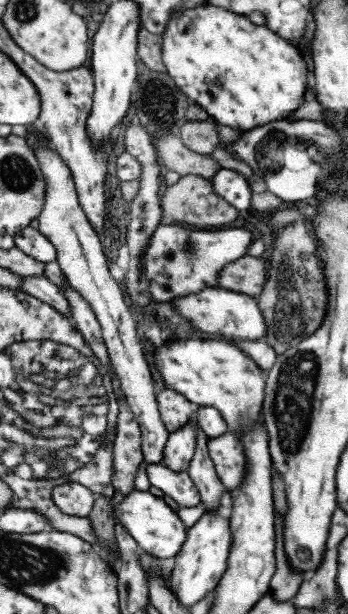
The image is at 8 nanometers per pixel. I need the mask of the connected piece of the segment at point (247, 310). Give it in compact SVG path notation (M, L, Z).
M207 286L205 289L192 294L185 294L183 297L173 298L169 301L183 319L187 319L193 327L213 334L223 336L227 340L235 337L243 340L262 340L267 327L261 309L257 305L257 298L235 293L228 289L221 289L215 286Z

